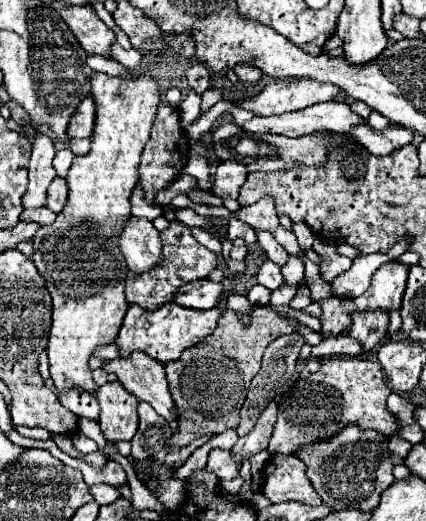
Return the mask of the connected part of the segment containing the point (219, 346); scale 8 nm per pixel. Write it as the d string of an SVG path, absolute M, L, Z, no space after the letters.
M228 309L212 335L202 343L186 349L178 361L166 365L166 377L170 393L178 409L180 431L170 437L168 445L184 447L196 437L224 433L230 427L238 427L240 409L246 399L250 381L260 369L264 349L270 341L290 335L296 329L290 323L252 323L246 331L240 327L236 315Z

